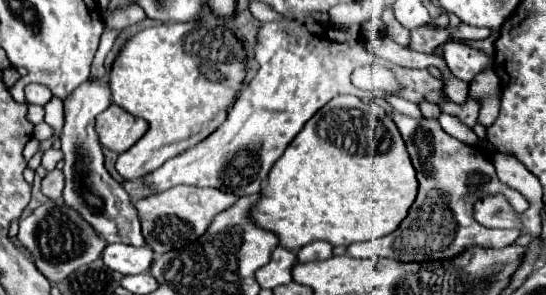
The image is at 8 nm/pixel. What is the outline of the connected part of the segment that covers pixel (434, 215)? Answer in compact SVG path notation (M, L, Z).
M393 113L391 119L399 127L413 167L417 171L417 199L413 201L409 215L391 235L373 241L353 243L347 247L347 253L357 259L387 257L401 263L427 263L457 257L471 247L503 249L507 245L513 245L513 241L519 237L517 229L487 229L471 217L475 201L489 197L491 193L503 193L517 213L523 213L529 207L527 199L521 193L503 185L497 179L491 159L479 147L465 145L455 137L447 135L437 119L415 121L401 113Z

